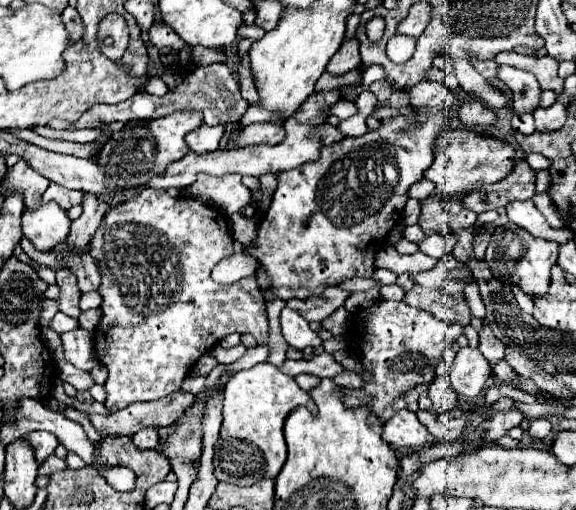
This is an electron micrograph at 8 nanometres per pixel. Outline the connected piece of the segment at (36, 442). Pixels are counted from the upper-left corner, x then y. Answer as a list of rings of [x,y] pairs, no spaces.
[[[33,431],[27,433],[27,441],[31,441],[31,447],[35,449],[35,461],[41,465],[49,455],[53,455],[55,447],[59,445],[59,441],[55,439],[55,435],[47,433],[47,431]]]

